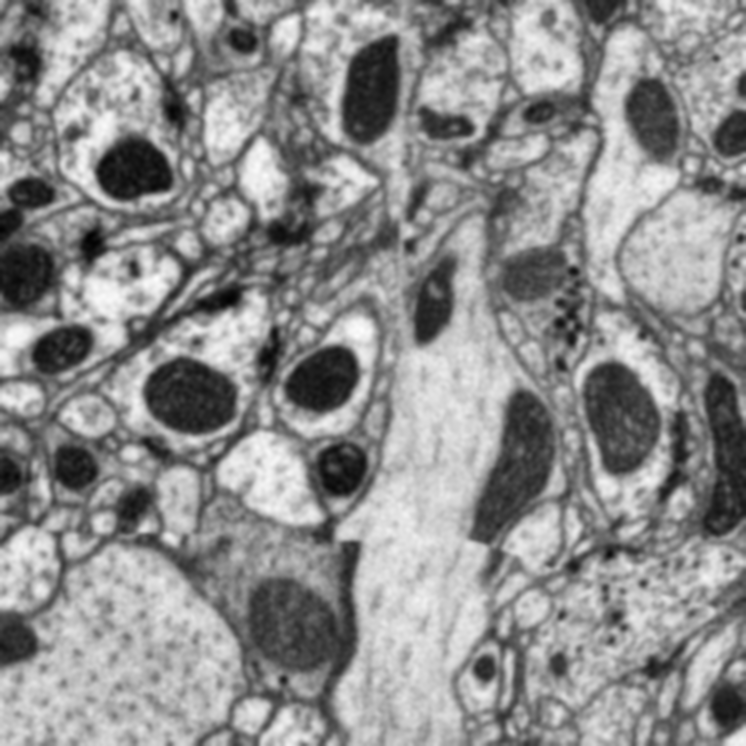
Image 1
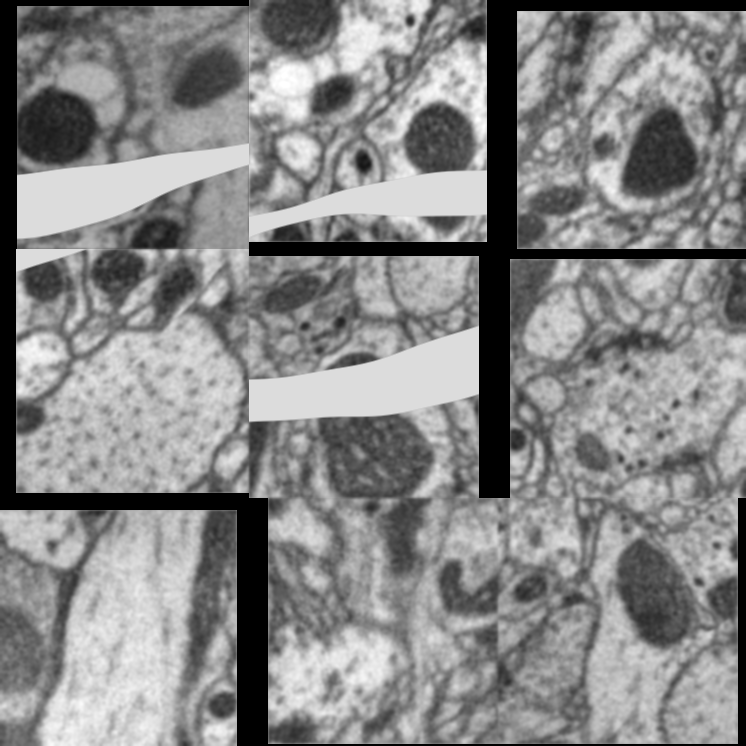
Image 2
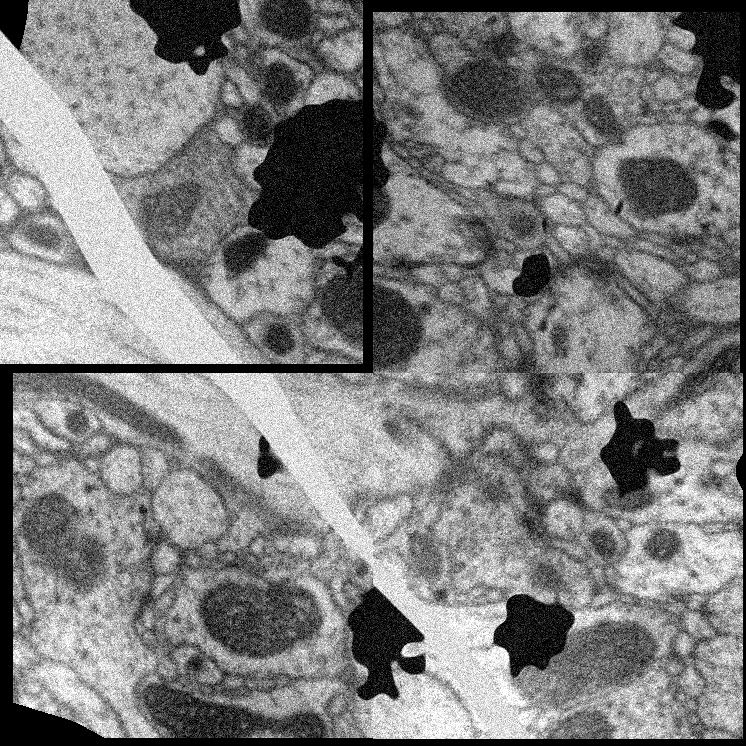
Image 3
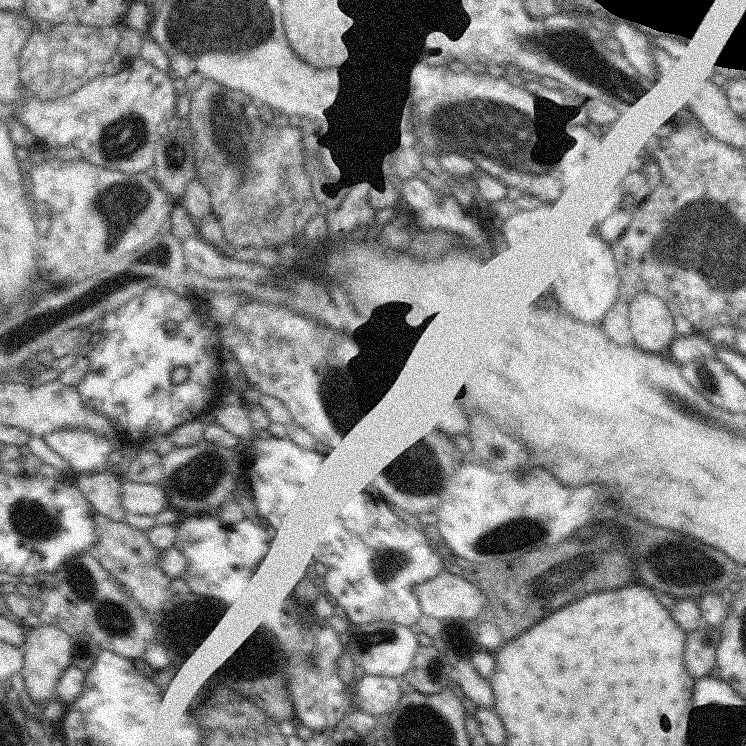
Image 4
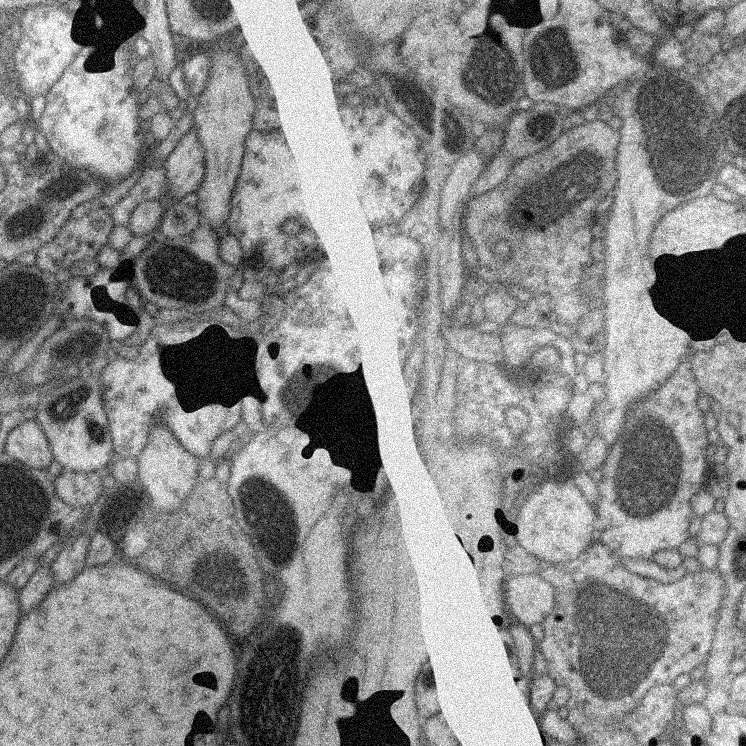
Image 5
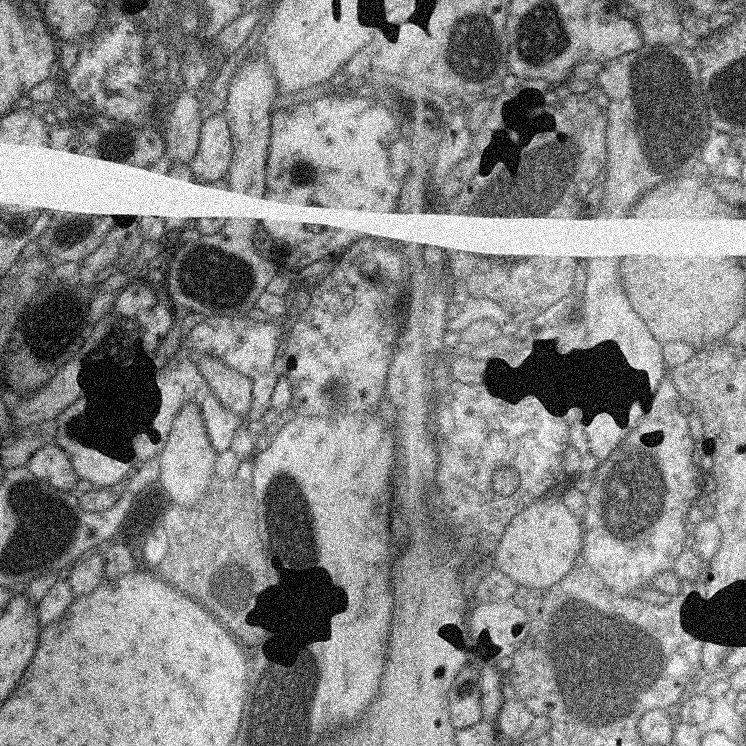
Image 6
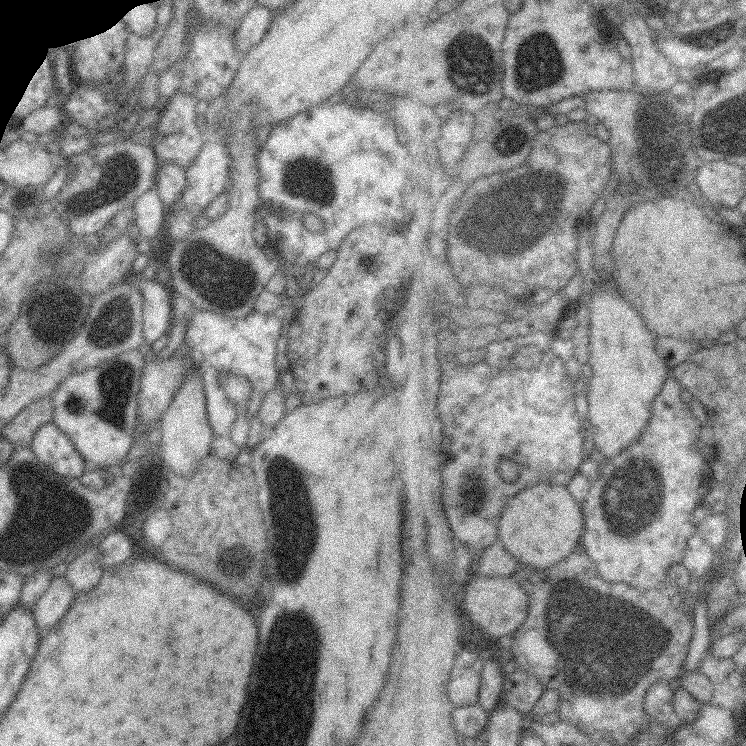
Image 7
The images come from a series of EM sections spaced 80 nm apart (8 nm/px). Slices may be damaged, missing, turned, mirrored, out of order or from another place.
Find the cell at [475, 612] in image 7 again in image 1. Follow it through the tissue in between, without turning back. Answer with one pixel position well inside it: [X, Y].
[533, 608]

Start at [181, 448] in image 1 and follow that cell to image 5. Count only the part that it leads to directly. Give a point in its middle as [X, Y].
[137, 395]

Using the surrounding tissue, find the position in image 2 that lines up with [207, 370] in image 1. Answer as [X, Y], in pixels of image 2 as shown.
[456, 111]

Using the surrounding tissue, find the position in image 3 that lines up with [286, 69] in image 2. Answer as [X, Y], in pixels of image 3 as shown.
[434, 72]

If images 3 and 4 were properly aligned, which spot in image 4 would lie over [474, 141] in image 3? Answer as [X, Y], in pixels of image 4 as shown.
[226, 578]

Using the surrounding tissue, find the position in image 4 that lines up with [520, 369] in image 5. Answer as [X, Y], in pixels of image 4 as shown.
[384, 225]

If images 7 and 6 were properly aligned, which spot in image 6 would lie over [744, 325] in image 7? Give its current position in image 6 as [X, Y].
[744, 330]

